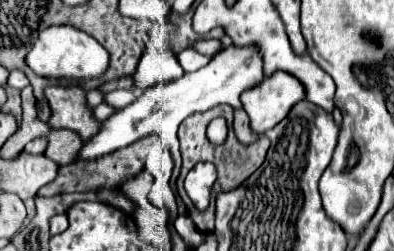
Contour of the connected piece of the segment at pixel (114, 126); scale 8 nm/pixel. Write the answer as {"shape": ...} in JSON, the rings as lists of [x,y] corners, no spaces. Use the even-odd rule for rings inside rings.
{"shape":[[[230,46],[220,54],[216,54],[210,60],[210,64],[200,68],[198,72],[184,74],[182,78],[172,82],[156,84],[144,90],[132,104],[114,112],[100,124],[100,132],[82,144],[76,160],[98,160],[150,134],[158,134],[164,142],[174,144],[178,142],[176,132],[184,118],[188,118],[194,112],[206,112],[218,104],[230,104],[234,108],[242,108],[240,94],[262,80],[264,80],[264,64],[260,52],[254,46],[246,48]]]}

